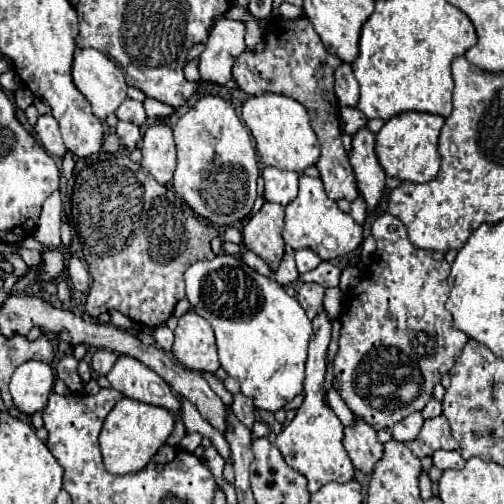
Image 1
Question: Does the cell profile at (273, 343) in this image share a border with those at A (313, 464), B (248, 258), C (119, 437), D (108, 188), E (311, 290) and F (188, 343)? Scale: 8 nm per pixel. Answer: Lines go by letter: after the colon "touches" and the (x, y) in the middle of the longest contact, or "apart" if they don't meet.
A: touches (307, 356)
B: touches (253, 268)
C: apart
D: touches (190, 266)
E: touches (302, 308)
F: touches (212, 330)

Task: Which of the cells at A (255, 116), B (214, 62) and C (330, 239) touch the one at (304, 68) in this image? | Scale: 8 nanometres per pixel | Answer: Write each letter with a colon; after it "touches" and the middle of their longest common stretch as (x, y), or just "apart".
A: touches (306, 112)
B: touches (234, 62)
C: touches (326, 191)

